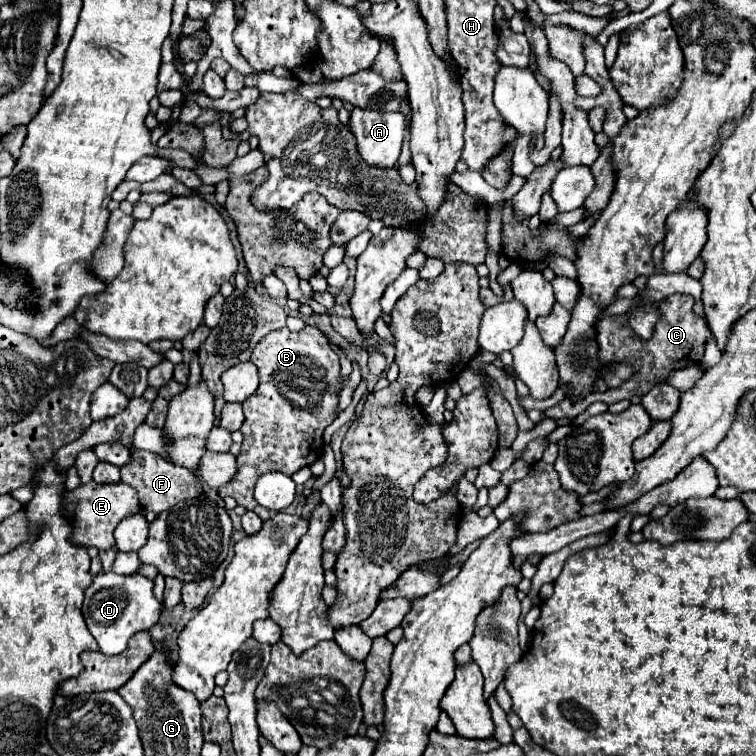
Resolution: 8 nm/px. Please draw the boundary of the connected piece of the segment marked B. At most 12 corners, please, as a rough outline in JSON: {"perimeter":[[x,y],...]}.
{"perimeter":[[314,326],[270,332],[250,360],[238,470],[218,498],[324,454],[338,356]]}

